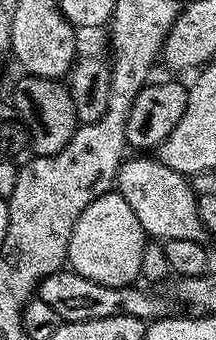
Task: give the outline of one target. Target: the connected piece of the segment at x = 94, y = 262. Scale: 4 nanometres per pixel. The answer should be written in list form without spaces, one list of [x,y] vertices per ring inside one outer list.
[[[113,190],[82,210],[70,238],[68,264],[71,271],[82,274],[82,278],[90,278],[90,282],[127,288],[135,285],[140,276],[145,243],[146,237],[138,218],[134,218],[134,210],[130,210],[119,191]]]

